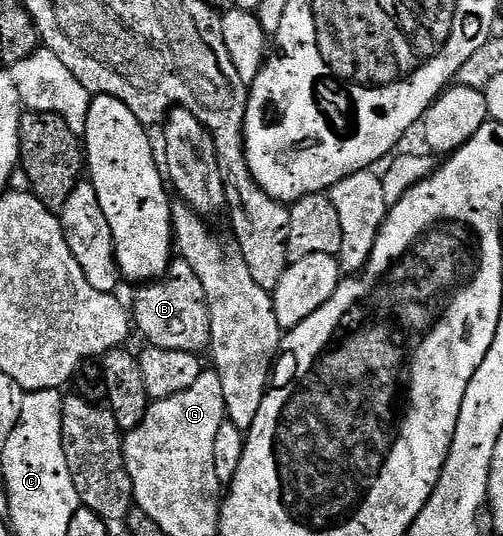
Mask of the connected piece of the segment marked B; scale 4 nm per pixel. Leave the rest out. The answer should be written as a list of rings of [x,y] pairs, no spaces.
[[[182,260],[172,261],[167,267],[167,273],[158,280],[148,284],[139,284],[134,287],[129,301],[129,310],[133,315],[133,326],[136,331],[143,333],[144,343],[147,346],[169,349],[173,352],[187,352],[202,355],[211,345],[211,325],[207,303],[203,297],[200,282],[193,276],[193,272]]]

